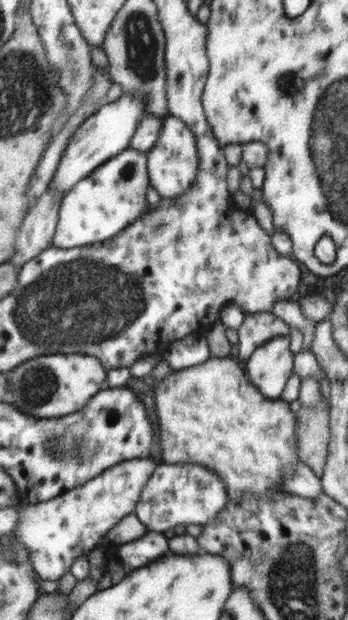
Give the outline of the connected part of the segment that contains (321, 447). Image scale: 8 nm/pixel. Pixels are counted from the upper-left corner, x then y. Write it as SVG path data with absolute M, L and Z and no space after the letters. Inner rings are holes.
M319 397L315 407L301 407L295 414L295 441L297 441L299 461L307 465L321 479L322 469L327 457L330 429L328 411L324 398Z

